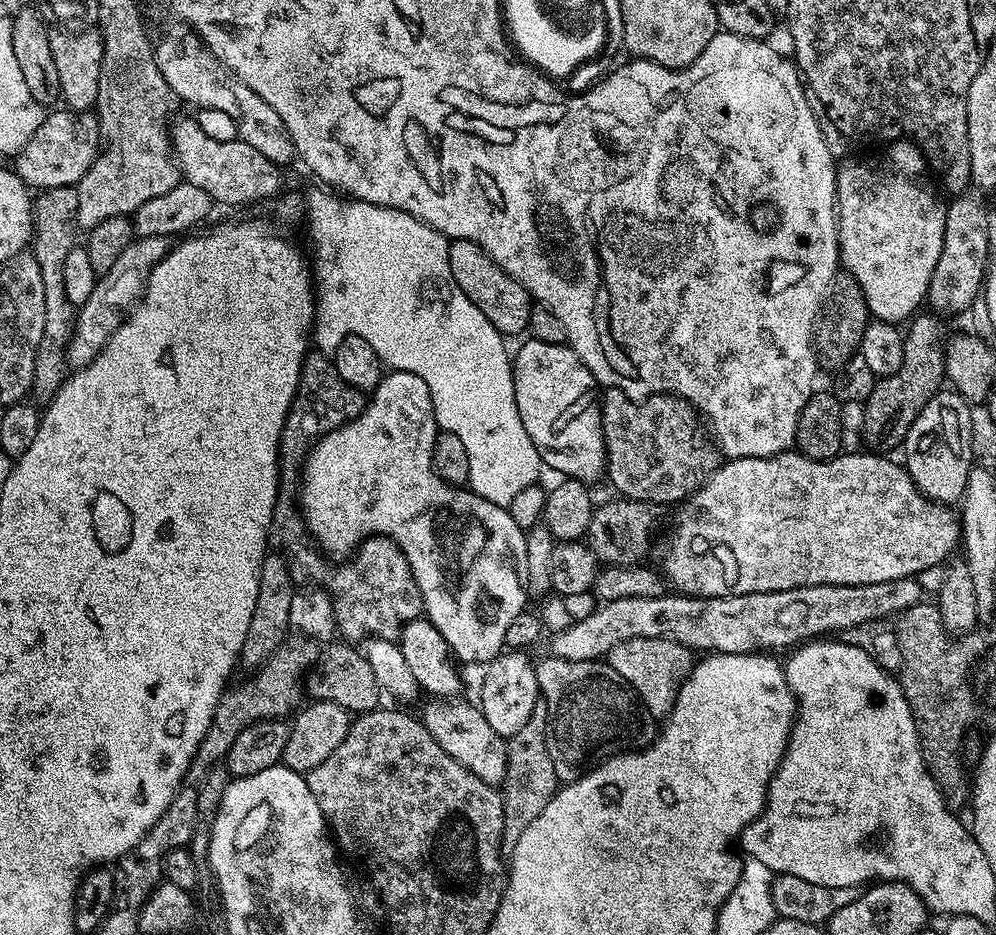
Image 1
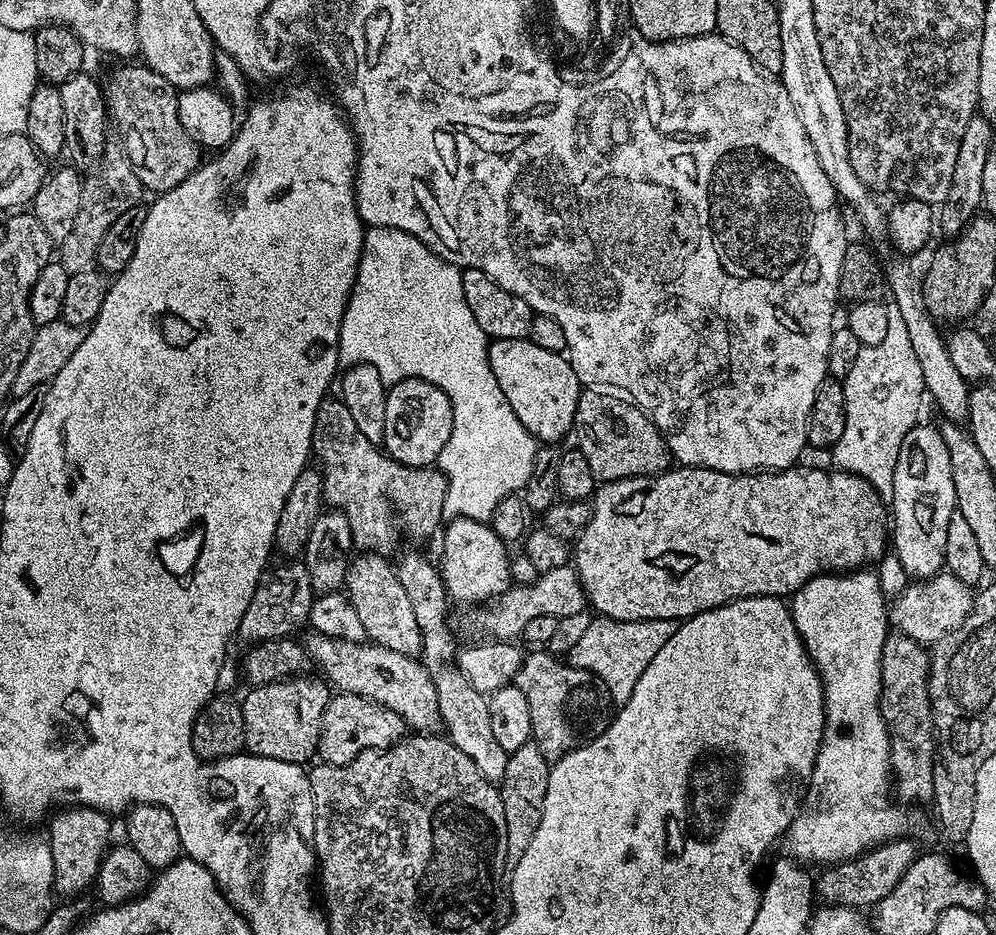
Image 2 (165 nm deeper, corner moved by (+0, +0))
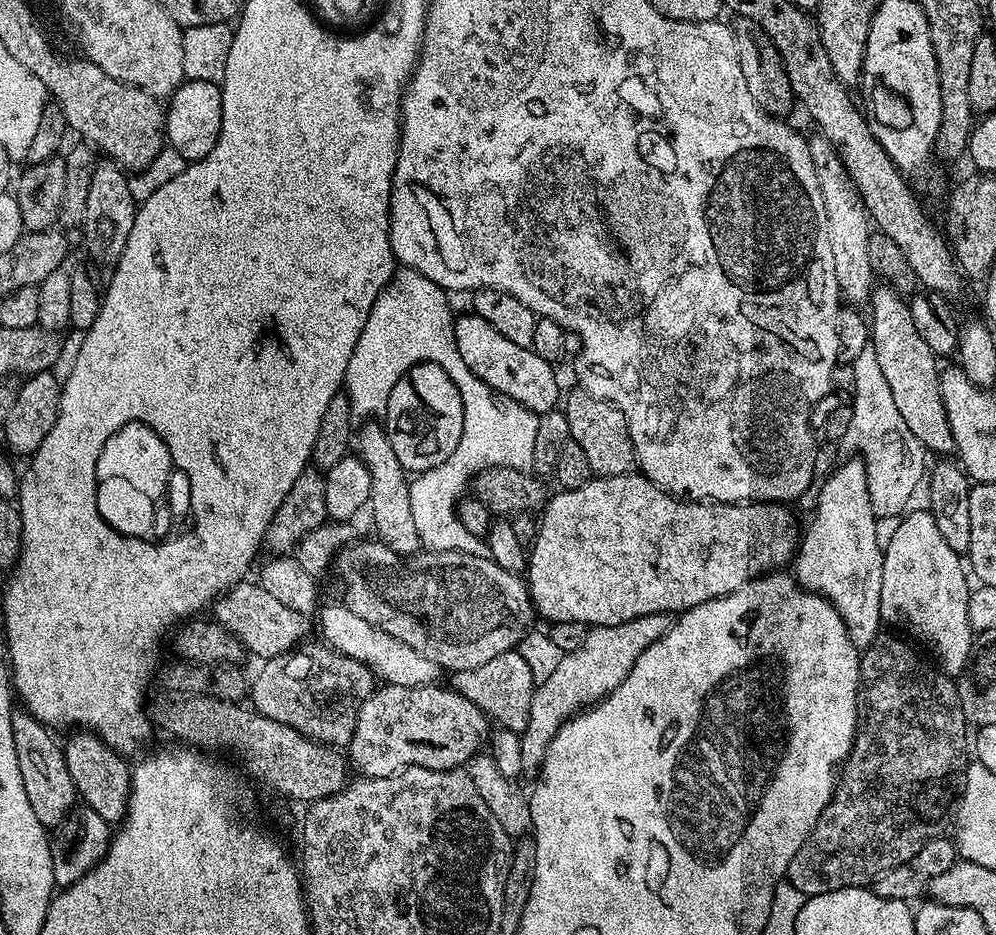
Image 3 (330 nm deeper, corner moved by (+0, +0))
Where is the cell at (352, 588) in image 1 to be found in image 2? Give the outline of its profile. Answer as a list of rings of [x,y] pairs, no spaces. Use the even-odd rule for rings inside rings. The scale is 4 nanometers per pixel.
[[[326,398],[318,406],[312,435],[312,456],[318,461],[320,473],[324,476],[324,504],[329,509],[342,512],[350,522],[352,542],[365,553],[388,554],[396,544],[400,532],[408,536],[432,536],[445,519],[444,503],[448,479],[436,466],[409,468],[406,464],[389,458],[377,445],[372,444],[362,430],[358,430],[350,410],[339,398]]]

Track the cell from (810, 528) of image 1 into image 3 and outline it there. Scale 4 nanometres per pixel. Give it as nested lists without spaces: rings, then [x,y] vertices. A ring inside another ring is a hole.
[[[629,474],[627,476],[602,476],[594,478],[586,486],[560,490],[549,499],[542,509],[538,520],[536,538],[530,545],[528,552],[528,567],[526,569],[526,583],[528,592],[532,596],[532,606],[540,612],[548,622],[578,622],[589,626],[600,625],[612,627],[615,624],[628,623],[642,615],[668,612],[679,614],[689,608],[698,606],[702,602],[710,602],[719,596],[728,596],[734,590],[746,586],[751,580],[771,573],[773,570],[783,569],[784,563],[791,561],[798,551],[798,528],[792,517],[791,507],[780,502],[745,502],[742,504],[718,504],[715,502],[701,502],[699,500],[685,500],[678,496],[671,496],[664,492],[654,482],[650,482],[643,474]]]

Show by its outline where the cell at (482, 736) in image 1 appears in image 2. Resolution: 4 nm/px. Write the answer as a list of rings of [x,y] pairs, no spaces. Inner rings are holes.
[[[312,634],[306,640],[306,647],[309,661],[320,667],[319,675],[337,693],[358,694],[370,702],[378,702],[378,706],[386,706],[386,710],[394,710],[413,733],[436,734],[441,731],[438,690],[417,657],[398,654],[381,644],[332,640],[319,634]]]

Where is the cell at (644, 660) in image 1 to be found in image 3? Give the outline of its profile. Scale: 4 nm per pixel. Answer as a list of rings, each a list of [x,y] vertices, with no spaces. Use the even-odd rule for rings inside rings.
[[[659,612],[658,614],[642,615],[628,623],[615,624],[612,627],[593,625],[582,645],[577,649],[563,653],[560,659],[545,676],[544,680],[535,685],[531,696],[530,710],[528,711],[527,726],[520,735],[522,742],[522,774],[535,779],[544,764],[546,750],[553,740],[554,734],[561,727],[564,720],[571,719],[578,711],[587,709],[595,703],[599,703],[606,696],[618,688],[633,669],[634,662],[642,652],[664,637],[675,624],[676,618],[673,613]]]

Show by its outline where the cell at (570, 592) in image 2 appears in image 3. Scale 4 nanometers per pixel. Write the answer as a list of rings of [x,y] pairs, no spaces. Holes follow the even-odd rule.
[[[378,538],[372,540],[361,539],[359,542],[353,542],[340,548],[338,553],[338,566],[340,564],[340,576],[344,579],[344,596],[343,603],[347,604],[358,618],[366,618],[370,626],[398,638],[398,642],[406,642],[410,650],[418,650],[418,654],[426,654],[430,662],[434,662],[441,670],[447,670],[449,673],[461,672],[462,670],[474,670],[478,666],[483,666],[485,662],[490,662],[490,658],[498,658],[498,654],[506,654],[517,647],[516,644],[528,632],[528,627],[532,624],[534,609],[532,606],[532,596],[528,592],[528,586],[523,575],[502,570],[494,561],[489,560],[487,555],[480,554],[475,556],[471,550],[459,552],[458,550],[446,550],[445,552],[434,552],[431,550],[421,550],[411,556],[399,556],[390,546],[383,544]]]

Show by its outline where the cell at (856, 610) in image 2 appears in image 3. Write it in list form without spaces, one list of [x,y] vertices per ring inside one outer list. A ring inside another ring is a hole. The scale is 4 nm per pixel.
[[[848,458],[844,461],[845,464],[838,465],[825,478],[824,485],[816,496],[816,513],[813,514],[808,529],[805,532],[803,529],[798,540],[798,551],[794,557],[794,575],[801,588],[814,592],[817,596],[824,596],[836,607],[838,614],[844,619],[844,625],[854,646],[863,650],[873,644],[882,632],[880,603],[884,553],[880,536],[876,533],[878,519],[871,508],[870,494],[867,490],[866,466],[860,458]]]

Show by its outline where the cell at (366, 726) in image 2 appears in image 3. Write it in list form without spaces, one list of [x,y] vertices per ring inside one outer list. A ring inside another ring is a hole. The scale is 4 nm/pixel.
[[[381,683],[376,691],[362,702],[358,710],[358,718],[354,726],[354,734],[346,745],[346,756],[351,767],[356,768],[361,777],[393,776],[404,768],[429,768],[430,770],[446,770],[467,765],[473,756],[485,747],[490,736],[490,721],[483,710],[474,706],[470,698],[462,698],[462,694],[452,691],[451,687],[440,688],[436,684],[427,684],[421,688],[414,686],[394,686]]]

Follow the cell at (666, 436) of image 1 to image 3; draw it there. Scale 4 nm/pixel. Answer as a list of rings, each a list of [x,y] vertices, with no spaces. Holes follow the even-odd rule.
[[[573,388],[563,401],[562,411],[570,426],[570,438],[582,446],[586,459],[590,461],[593,477],[629,475],[636,464],[636,451],[623,410],[609,400],[590,394],[585,388]]]

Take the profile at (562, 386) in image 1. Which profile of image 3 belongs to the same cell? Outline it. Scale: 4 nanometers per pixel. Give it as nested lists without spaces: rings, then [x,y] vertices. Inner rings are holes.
[[[457,315],[450,328],[451,339],[456,342],[456,352],[462,354],[462,362],[466,362],[466,366],[470,366],[478,379],[486,382],[486,386],[514,398],[514,402],[526,406],[526,410],[537,414],[553,411],[562,400],[560,384],[556,381],[557,369],[538,358],[538,354],[531,348],[514,346],[514,342],[498,334],[498,330],[494,330],[486,318],[467,315]]]

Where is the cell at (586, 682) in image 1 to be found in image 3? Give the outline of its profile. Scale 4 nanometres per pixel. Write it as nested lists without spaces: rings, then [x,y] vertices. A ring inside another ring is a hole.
[[[520,650],[498,654],[498,658],[490,658],[490,662],[485,662],[474,670],[451,673],[450,679],[452,691],[462,694],[462,698],[470,698],[470,702],[481,708],[489,721],[508,728],[511,732],[523,732],[527,726],[534,679],[532,680],[532,668]]]

